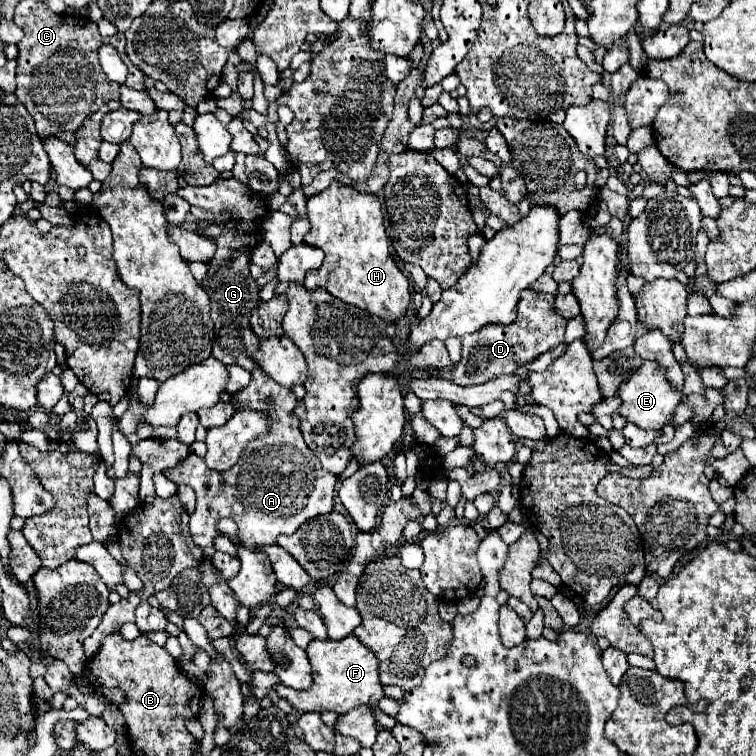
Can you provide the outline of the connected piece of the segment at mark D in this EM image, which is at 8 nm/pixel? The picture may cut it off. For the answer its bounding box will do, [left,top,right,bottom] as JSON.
[451,289,565,385]

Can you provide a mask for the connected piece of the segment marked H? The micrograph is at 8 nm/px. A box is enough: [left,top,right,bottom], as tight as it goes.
[305,181,413,323]

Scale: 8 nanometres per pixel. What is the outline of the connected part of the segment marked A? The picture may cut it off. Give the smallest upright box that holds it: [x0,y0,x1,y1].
[163,369,337,557]

